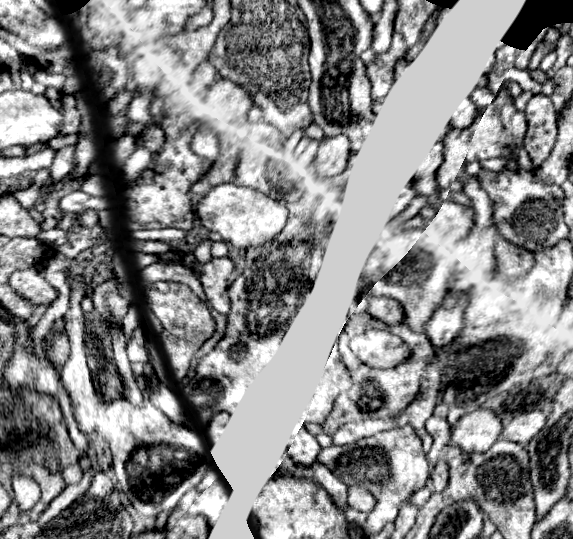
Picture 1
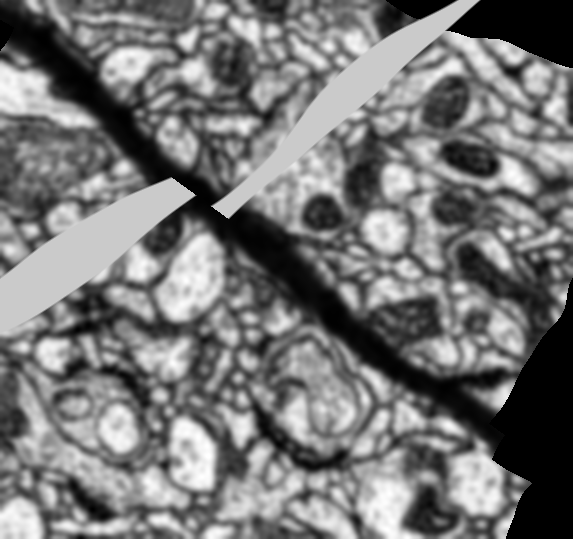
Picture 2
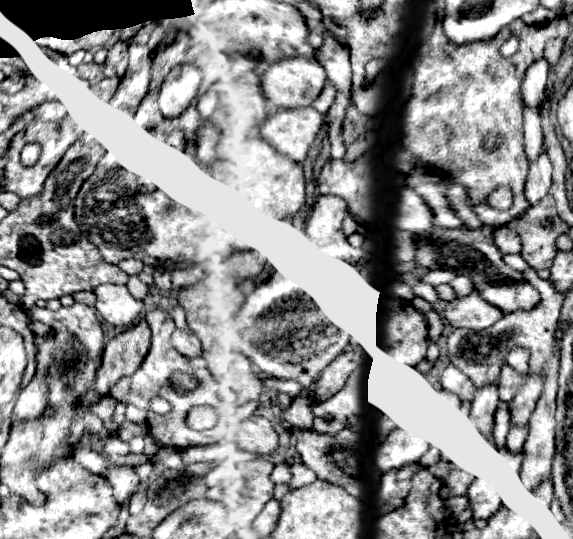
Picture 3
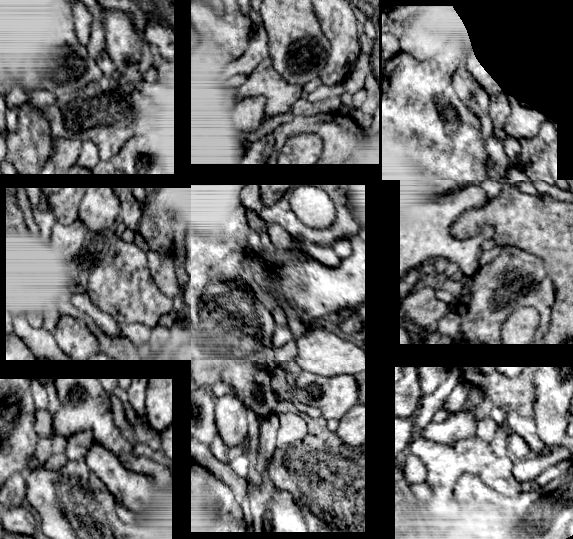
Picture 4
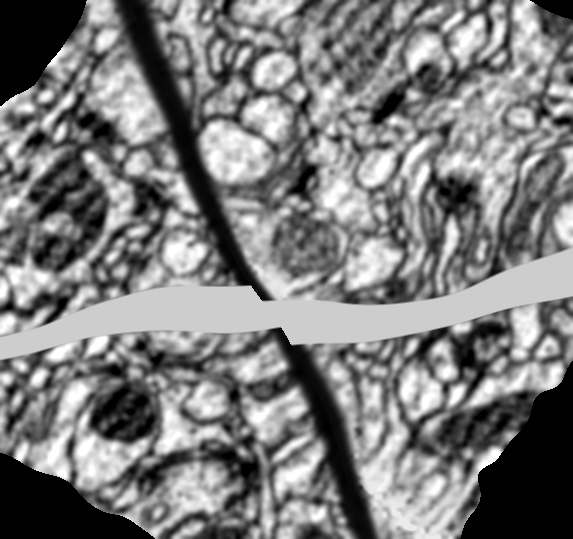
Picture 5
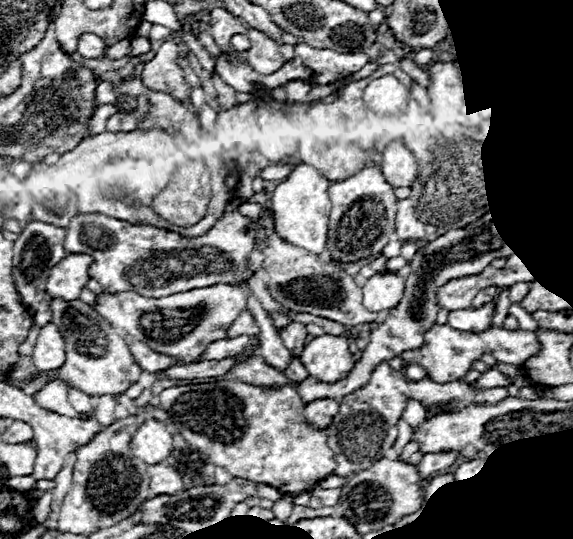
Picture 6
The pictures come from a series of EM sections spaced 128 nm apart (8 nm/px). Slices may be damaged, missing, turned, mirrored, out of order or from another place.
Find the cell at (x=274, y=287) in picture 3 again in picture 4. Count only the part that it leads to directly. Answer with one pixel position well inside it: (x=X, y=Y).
(x=305, y=287)

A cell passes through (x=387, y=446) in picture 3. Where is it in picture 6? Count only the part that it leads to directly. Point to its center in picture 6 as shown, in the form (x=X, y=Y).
(x=163, y=481)

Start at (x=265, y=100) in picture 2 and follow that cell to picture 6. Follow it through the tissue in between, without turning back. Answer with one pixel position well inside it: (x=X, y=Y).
(x=318, y=415)

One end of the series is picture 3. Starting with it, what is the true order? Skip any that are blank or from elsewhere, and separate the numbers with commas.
3, 5, 4, 2, 1, 6

